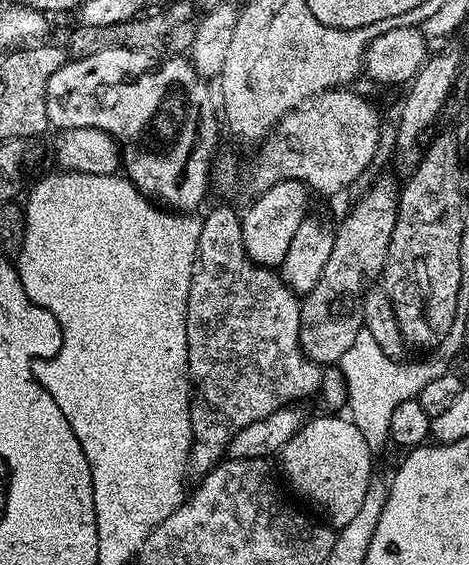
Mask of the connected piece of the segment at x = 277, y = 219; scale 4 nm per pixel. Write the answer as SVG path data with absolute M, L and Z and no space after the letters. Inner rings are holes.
M296 179L276 182L241 215L243 246L252 262L269 268L279 267L284 262L286 251L290 248L300 223L307 217L308 194L310 195L307 185Z

